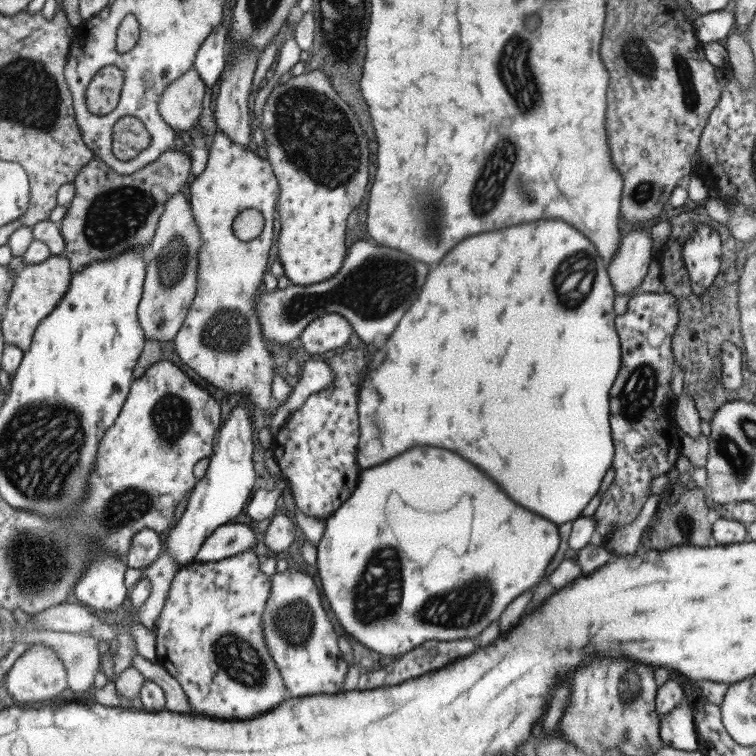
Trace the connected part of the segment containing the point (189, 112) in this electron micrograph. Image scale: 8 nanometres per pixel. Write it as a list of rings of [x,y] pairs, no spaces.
[[[194,68],[166,86],[158,110],[166,124],[174,130],[194,129],[202,112],[205,84]]]

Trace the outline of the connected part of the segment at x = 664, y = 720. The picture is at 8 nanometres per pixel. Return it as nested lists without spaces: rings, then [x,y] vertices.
[[[682,703],[660,718],[660,740],[664,745],[692,752],[698,750],[696,723],[692,709]]]

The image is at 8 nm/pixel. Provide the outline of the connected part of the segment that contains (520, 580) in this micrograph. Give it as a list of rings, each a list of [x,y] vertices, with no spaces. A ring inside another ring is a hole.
[[[414,446],[383,464],[362,470],[354,492],[340,505],[338,510],[326,518],[326,524],[324,537],[316,548],[316,567],[324,587],[324,594],[344,630],[360,643],[368,646],[370,650],[383,655],[384,660],[388,656],[399,657],[426,641],[476,638],[492,622],[500,618],[500,614],[506,610],[506,606],[512,600],[516,600],[520,594],[524,594],[526,590],[530,590],[544,578],[546,568],[558,552],[561,542],[557,524],[516,503],[492,478],[482,474],[472,462],[468,462],[460,454],[446,450],[446,448],[434,448],[434,446],[426,446],[426,448]],[[392,576],[400,580],[398,584],[400,588],[390,588]]]

